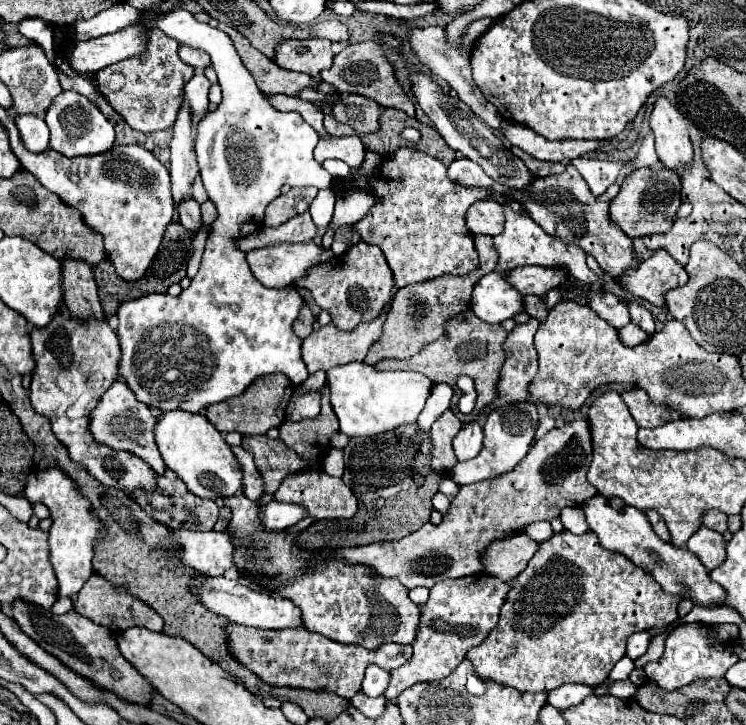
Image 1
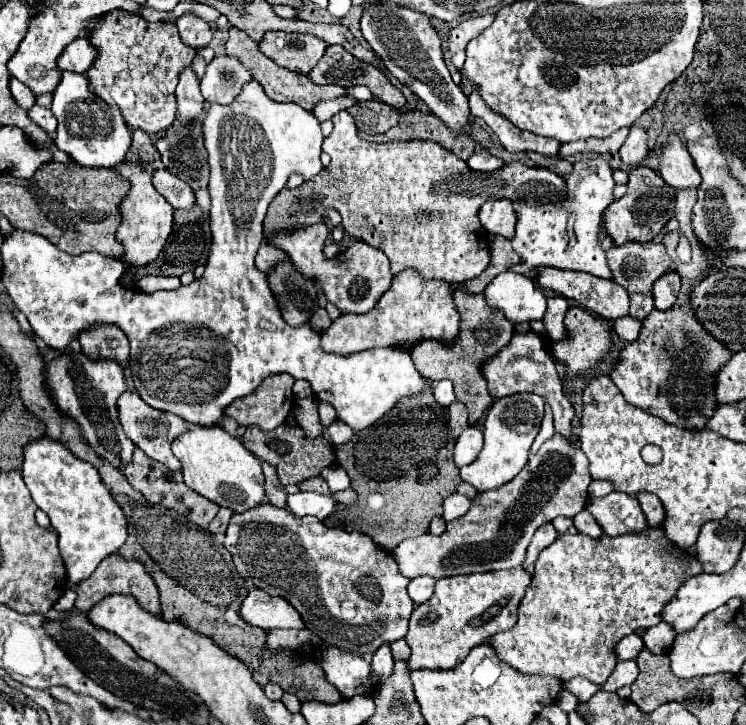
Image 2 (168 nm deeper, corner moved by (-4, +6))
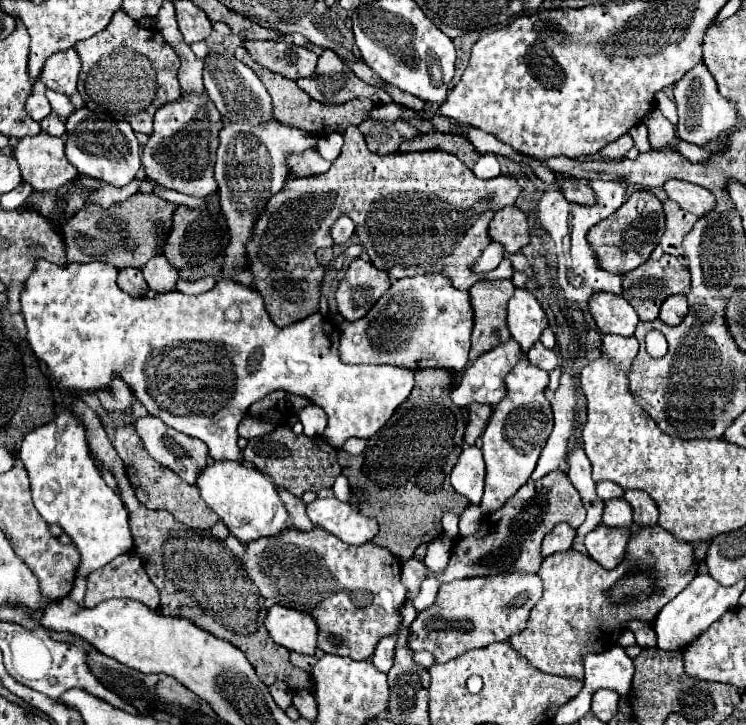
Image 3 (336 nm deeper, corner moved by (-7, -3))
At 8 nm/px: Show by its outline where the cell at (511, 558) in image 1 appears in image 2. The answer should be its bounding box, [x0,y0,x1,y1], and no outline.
[523,522,557,570]

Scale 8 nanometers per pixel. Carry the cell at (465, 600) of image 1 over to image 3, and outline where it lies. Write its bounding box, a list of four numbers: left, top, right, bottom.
[408,571,542,663]

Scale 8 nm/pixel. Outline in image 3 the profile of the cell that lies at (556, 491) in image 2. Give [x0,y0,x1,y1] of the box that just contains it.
[438,471,586,583]

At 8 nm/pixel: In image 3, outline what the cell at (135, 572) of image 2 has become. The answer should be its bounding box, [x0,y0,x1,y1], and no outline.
[84,551,160,609]

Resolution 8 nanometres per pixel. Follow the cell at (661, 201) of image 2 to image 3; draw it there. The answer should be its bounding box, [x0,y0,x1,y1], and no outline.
[588,191,664,275]

